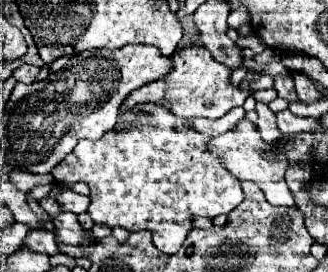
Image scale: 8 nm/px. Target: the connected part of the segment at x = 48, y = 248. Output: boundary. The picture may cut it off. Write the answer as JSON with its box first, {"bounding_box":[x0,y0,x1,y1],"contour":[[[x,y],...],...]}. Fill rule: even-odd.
{"bounding_box":[25,230,59,254],"contour":[[[31,230],[25,238],[25,246],[33,252],[45,252],[45,254],[57,254],[59,248],[55,244],[55,236],[47,230]]]}

